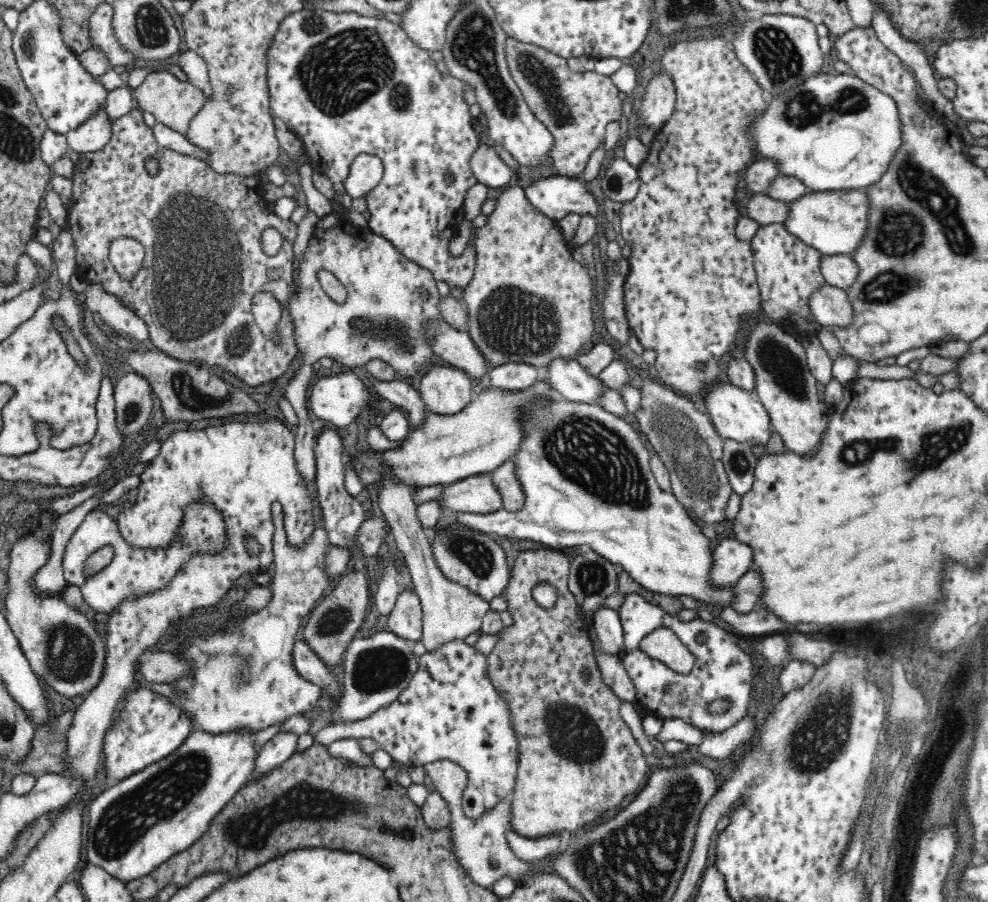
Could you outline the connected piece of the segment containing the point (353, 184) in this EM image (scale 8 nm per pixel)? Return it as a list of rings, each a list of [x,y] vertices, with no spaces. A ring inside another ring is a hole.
[[[360,155],[351,164],[348,177],[342,182],[344,193],[361,198],[378,185],[383,176],[380,159],[372,155]]]

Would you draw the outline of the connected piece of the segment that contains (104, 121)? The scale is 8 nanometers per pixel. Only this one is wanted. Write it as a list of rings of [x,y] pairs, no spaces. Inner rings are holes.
[[[106,114],[96,115],[91,122],[66,135],[69,150],[79,155],[95,153],[108,142],[110,118]]]

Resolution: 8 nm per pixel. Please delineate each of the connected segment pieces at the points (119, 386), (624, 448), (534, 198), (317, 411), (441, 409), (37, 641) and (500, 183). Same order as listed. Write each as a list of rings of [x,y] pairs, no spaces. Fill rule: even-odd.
[[[138,373],[122,376],[113,386],[116,431],[120,439],[130,434],[145,432],[146,422],[152,416],[151,385]]]
[[[560,399],[558,403],[555,404],[555,406],[552,406],[552,408],[548,408],[548,410],[544,410],[544,412],[540,412],[540,414],[536,414],[536,420],[532,420],[532,428],[530,428],[530,435],[527,436],[527,442],[526,446],[524,446],[524,452],[520,452],[520,456],[518,458],[514,459],[514,462],[517,462],[519,464],[519,472],[522,472],[522,479],[523,479],[523,485],[525,488],[525,492],[527,493],[527,506],[523,508],[522,511],[514,513],[514,512],[496,512],[496,513],[488,513],[488,514],[476,514],[472,512],[458,512],[457,510],[454,511],[448,511],[444,513],[438,520],[436,520],[436,524],[432,524],[432,526],[428,526],[428,528],[425,528],[425,530],[428,532],[429,536],[431,537],[431,540],[434,539],[441,539],[444,535],[447,535],[448,533],[451,533],[452,531],[457,531],[458,529],[468,529],[472,531],[476,531],[482,535],[486,535],[495,541],[498,539],[507,539],[508,542],[512,541],[518,541],[518,540],[534,540],[534,542],[540,542],[541,544],[548,544],[549,547],[552,548],[552,550],[563,550],[565,548],[574,548],[574,546],[584,546],[584,544],[589,544],[591,548],[596,551],[598,554],[601,554],[604,556],[604,558],[607,558],[612,564],[615,564],[619,567],[620,570],[624,570],[626,572],[629,572],[634,579],[636,579],[642,586],[645,586],[648,590],[651,590],[655,593],[660,593],[664,596],[672,597],[673,599],[682,598],[682,596],[690,596],[690,598],[693,598],[700,604],[706,606],[707,608],[714,608],[718,610],[723,610],[724,608],[733,608],[734,611],[737,611],[739,609],[739,587],[738,582],[733,581],[730,582],[730,584],[721,584],[721,582],[716,581],[714,577],[715,572],[715,547],[714,542],[704,535],[704,532],[702,532],[702,528],[700,526],[696,525],[696,522],[691,517],[691,514],[689,510],[677,499],[677,496],[672,493],[671,491],[664,490],[656,480],[656,477],[654,476],[654,471],[651,467],[651,457],[650,457],[650,450],[648,450],[648,446],[646,446],[646,442],[642,440],[642,436],[640,436],[640,432],[632,424],[628,424],[626,420],[622,420],[622,418],[618,417],[616,413],[608,412],[606,409],[594,405],[588,405],[584,403],[577,403],[569,401],[568,399]],[[562,432],[562,440],[556,440],[556,444],[554,444],[554,440],[552,438],[556,438],[558,434]],[[546,444],[554,444],[554,460],[550,458],[550,454],[546,452],[548,448],[546,448]]]
[[[554,176],[541,179],[525,189],[528,201],[550,219],[562,220],[578,214],[598,218],[600,204],[580,177]]]
[[[344,372],[321,377],[308,385],[305,397],[307,411],[316,418],[335,426],[348,426],[367,406],[369,392],[361,381],[359,372]]]
[[[432,366],[420,380],[418,391],[433,415],[458,415],[472,402],[470,377],[452,366]]]
[[[25,533],[11,547],[10,566],[8,568],[9,593],[6,602],[2,606],[8,622],[11,624],[12,630],[20,641],[24,653],[28,656],[28,661],[32,665],[32,669],[43,681],[43,685],[53,687],[57,692],[67,698],[76,696],[85,696],[89,692],[94,691],[100,686],[104,674],[107,671],[108,664],[108,647],[107,637],[102,636],[86,617],[74,611],[72,607],[65,601],[62,593],[58,594],[58,602],[40,602],[40,599],[32,592],[28,586],[30,576],[41,566],[46,564],[51,553],[52,541],[48,538],[44,539],[39,533]]]
[[[486,145],[479,146],[479,150],[472,157],[471,165],[476,180],[488,188],[500,190],[512,180],[513,172],[500,159],[495,149]]]

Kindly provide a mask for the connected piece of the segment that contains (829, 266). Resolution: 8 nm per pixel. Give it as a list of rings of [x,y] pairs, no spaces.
[[[823,255],[821,267],[827,284],[846,292],[861,275],[861,266],[850,255]]]

